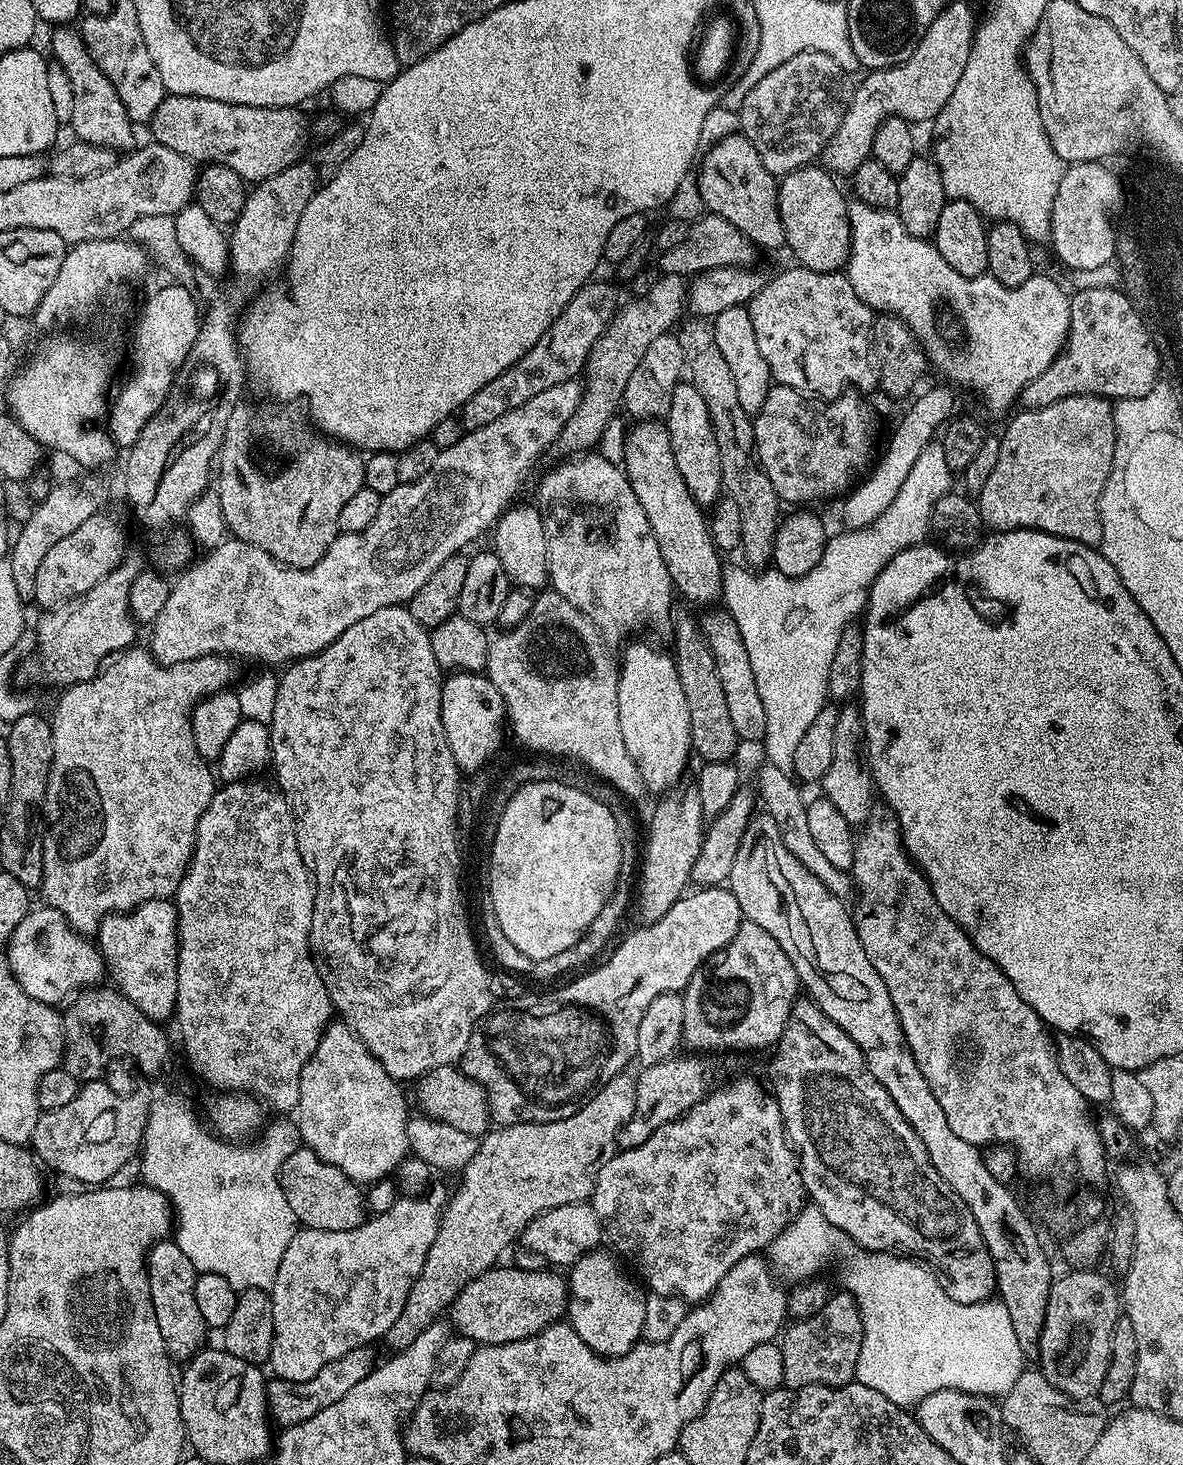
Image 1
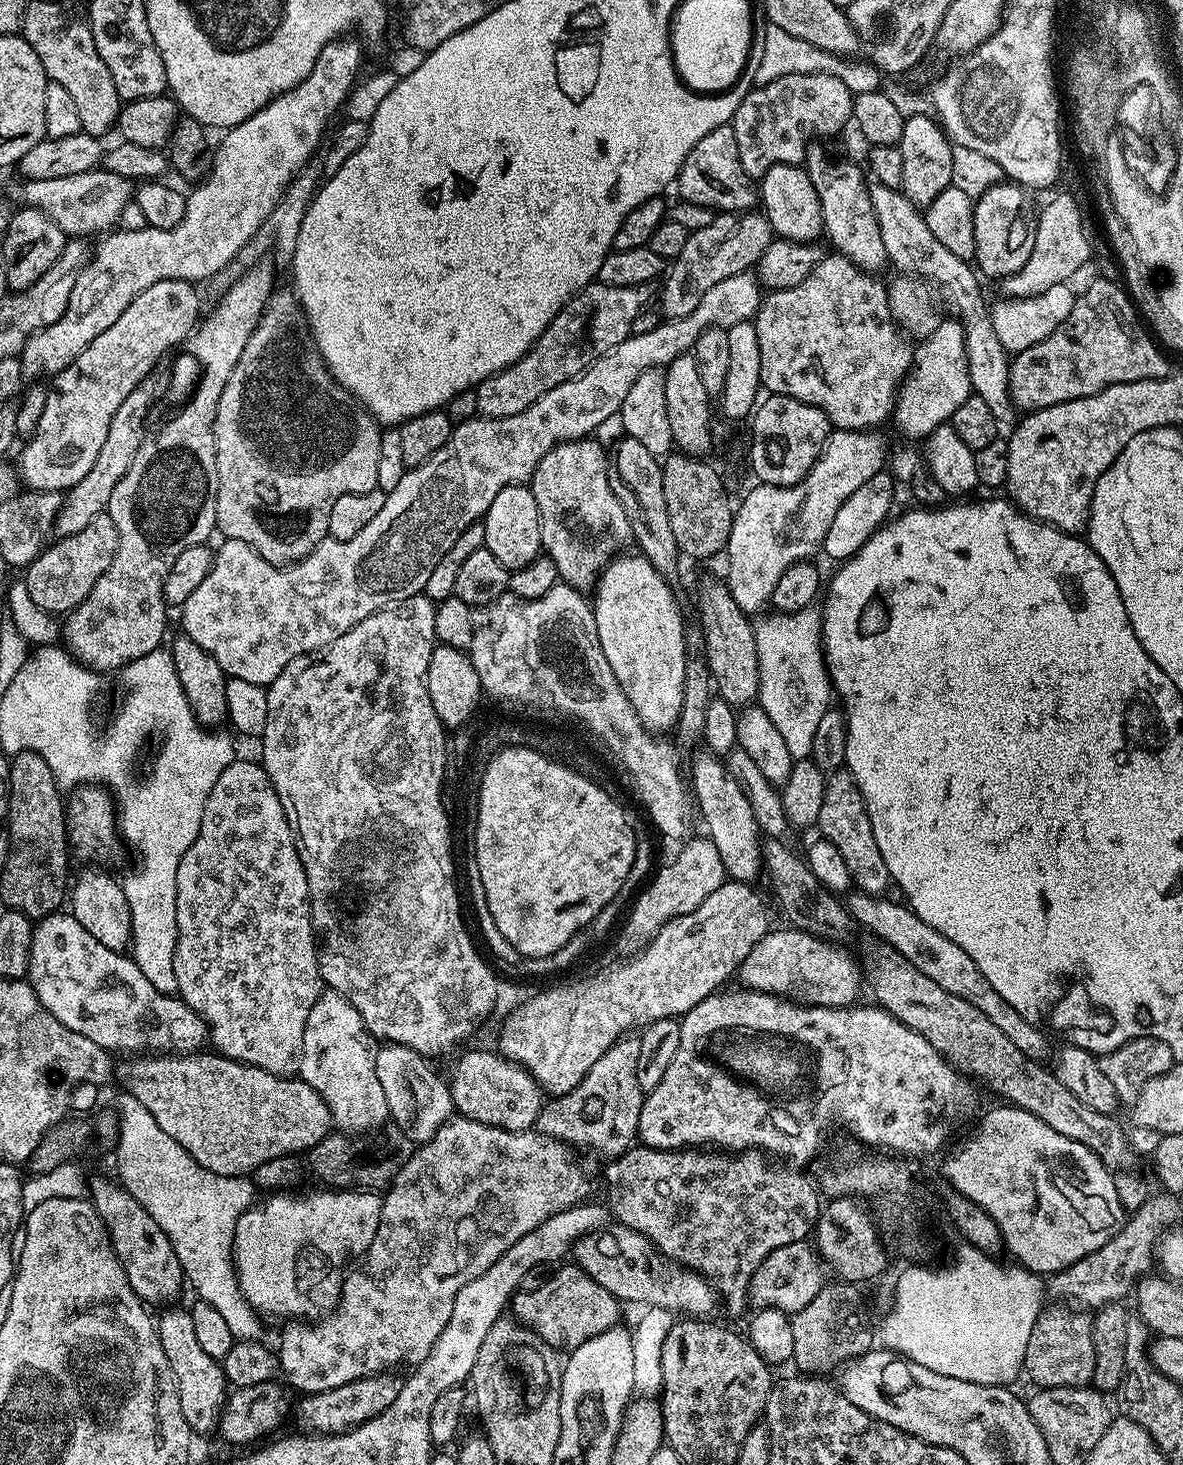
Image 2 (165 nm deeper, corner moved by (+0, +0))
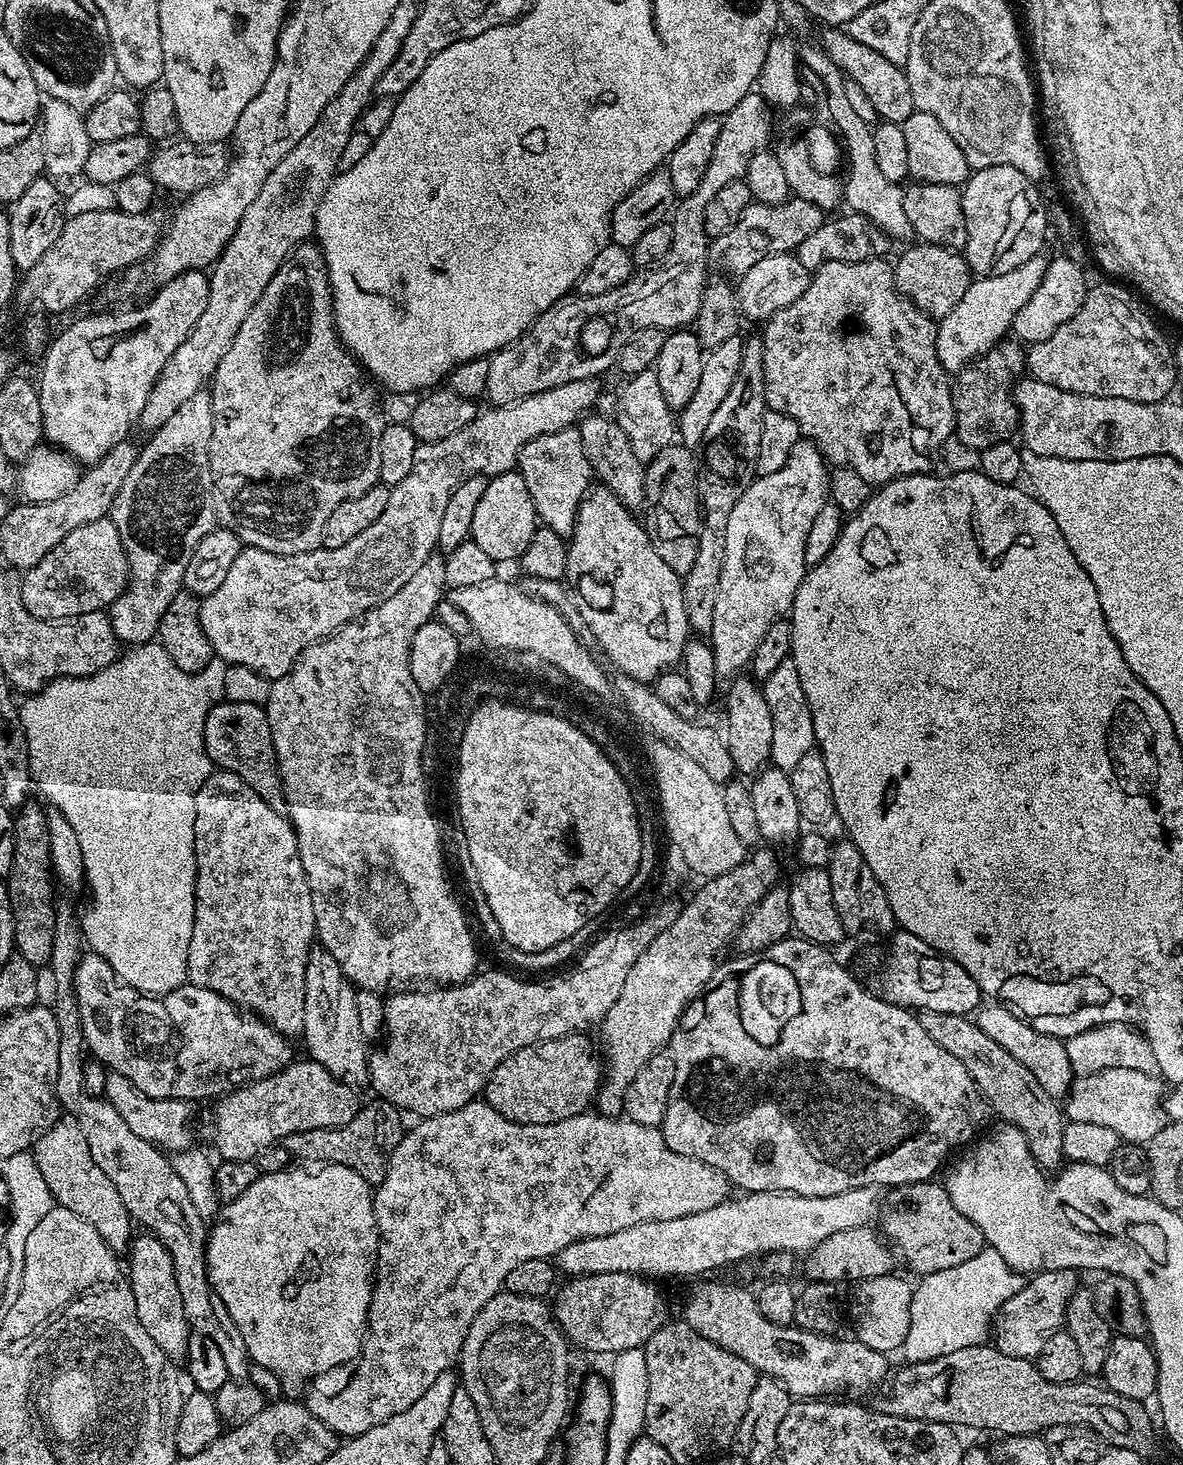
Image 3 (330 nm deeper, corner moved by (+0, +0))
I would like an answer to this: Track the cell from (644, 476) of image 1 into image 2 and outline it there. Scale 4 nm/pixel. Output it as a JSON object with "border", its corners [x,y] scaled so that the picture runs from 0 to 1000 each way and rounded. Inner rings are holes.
{"border":[[[593,397],[588,404],[588,414],[592,416],[590,428],[595,434],[595,448],[598,450],[598,457],[608,477],[620,482],[635,481],[642,474],[638,428],[620,411],[615,398]]]}

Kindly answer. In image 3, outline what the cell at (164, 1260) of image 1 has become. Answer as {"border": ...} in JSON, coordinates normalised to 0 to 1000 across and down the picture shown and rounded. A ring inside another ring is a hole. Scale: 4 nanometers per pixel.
{"border":[[[52,761],[44,770],[41,770],[30,780],[29,788],[32,799],[41,810],[45,820],[52,825],[63,826],[66,831],[73,831],[83,842],[86,842],[86,848],[94,855],[107,855],[112,846],[113,833],[112,829],[103,821],[96,807],[86,801],[83,793],[79,793],[76,788],[76,782],[73,782],[73,777],[69,774],[69,769],[63,766],[59,761]]]}

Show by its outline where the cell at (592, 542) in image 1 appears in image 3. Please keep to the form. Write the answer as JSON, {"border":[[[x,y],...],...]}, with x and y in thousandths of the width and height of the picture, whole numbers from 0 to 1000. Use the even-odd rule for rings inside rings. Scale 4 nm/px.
{"border":[[[489,291],[476,292],[445,302],[440,308],[438,321],[441,326],[445,326],[448,340],[451,340],[454,356],[459,360],[468,362],[468,365],[483,367],[487,361],[490,344],[502,330],[500,319],[495,313],[495,307],[492,307]]]}

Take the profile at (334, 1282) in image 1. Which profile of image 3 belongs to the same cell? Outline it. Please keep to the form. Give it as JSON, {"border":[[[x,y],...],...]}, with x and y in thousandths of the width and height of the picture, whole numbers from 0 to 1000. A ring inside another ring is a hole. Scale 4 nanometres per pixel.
{"border":[[[406,749],[398,751],[396,754],[383,759],[358,762],[349,770],[347,768],[342,772],[342,776],[338,777],[330,790],[326,804],[323,804],[323,807],[316,811],[314,820],[318,836],[321,840],[321,853],[318,859],[314,890],[311,892],[311,908],[303,930],[300,932],[301,937],[292,943],[291,947],[286,948],[281,953],[277,953],[275,956],[270,953],[264,953],[259,956],[262,965],[265,965],[265,968],[279,973],[279,976],[282,976],[287,982],[305,980],[309,979],[309,976],[316,976],[316,973],[350,960],[350,957],[353,957],[353,954],[357,954],[357,952],[360,952],[360,949],[367,946],[367,941],[380,936],[388,929],[392,914],[401,900],[406,896],[407,891],[414,889],[414,886],[423,882],[431,867],[443,861],[448,861],[449,859],[462,860],[473,858],[473,855],[478,853],[478,851],[500,844],[519,842],[522,840],[529,840],[533,837],[539,837],[550,833],[566,833],[583,829],[593,829],[593,826],[600,826],[611,819],[616,818],[615,813],[615,805],[604,796],[597,796],[597,793],[590,793],[590,790],[570,788],[570,785],[563,782],[557,770],[543,769],[530,763],[509,762],[498,758],[471,767],[439,767],[421,760],[421,758],[418,758]]]}

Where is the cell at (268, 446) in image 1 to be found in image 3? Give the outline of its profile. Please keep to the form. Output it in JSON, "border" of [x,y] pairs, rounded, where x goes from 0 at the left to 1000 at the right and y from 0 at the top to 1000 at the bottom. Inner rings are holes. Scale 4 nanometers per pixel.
{"border":[[[255,166],[240,177],[240,181],[234,184],[232,190],[228,190],[225,198],[221,198],[221,203],[218,203],[211,214],[208,214],[208,220],[201,223],[201,228],[198,233],[194,233],[194,239],[191,239],[191,242],[188,244],[188,247],[184,247],[183,254],[179,256],[178,267],[181,277],[178,318],[183,354],[189,360],[194,360],[202,367],[204,372],[221,374],[239,380],[264,377],[271,373],[276,354],[282,351],[282,347],[289,345],[289,343],[296,343],[296,340],[303,340],[303,337],[309,337],[309,334],[321,330],[320,302],[323,299],[323,294],[326,289],[325,278],[321,276],[320,269],[318,268],[319,263],[309,254],[304,246],[291,237],[284,227],[284,217],[281,214],[281,196],[277,192],[277,182],[270,167]]]}

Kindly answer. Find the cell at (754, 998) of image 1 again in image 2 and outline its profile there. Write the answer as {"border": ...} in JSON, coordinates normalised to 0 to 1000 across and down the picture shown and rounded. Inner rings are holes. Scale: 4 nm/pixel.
{"border":[[[662,632],[651,635],[626,658],[624,669],[637,677],[647,677],[660,681],[675,681],[691,688],[716,688],[723,686],[729,674],[729,661],[716,650],[716,646],[702,642],[693,642],[684,636]]]}

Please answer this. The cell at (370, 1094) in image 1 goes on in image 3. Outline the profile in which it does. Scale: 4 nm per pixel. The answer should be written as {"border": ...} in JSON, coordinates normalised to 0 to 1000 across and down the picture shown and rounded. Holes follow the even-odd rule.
{"border":[[[270,646],[265,646],[259,657],[259,687],[255,711],[260,715],[260,720],[269,725],[282,736],[292,740],[303,741],[311,737],[312,711],[308,709],[303,698],[302,675],[292,668],[289,659],[282,657],[282,651]]]}

